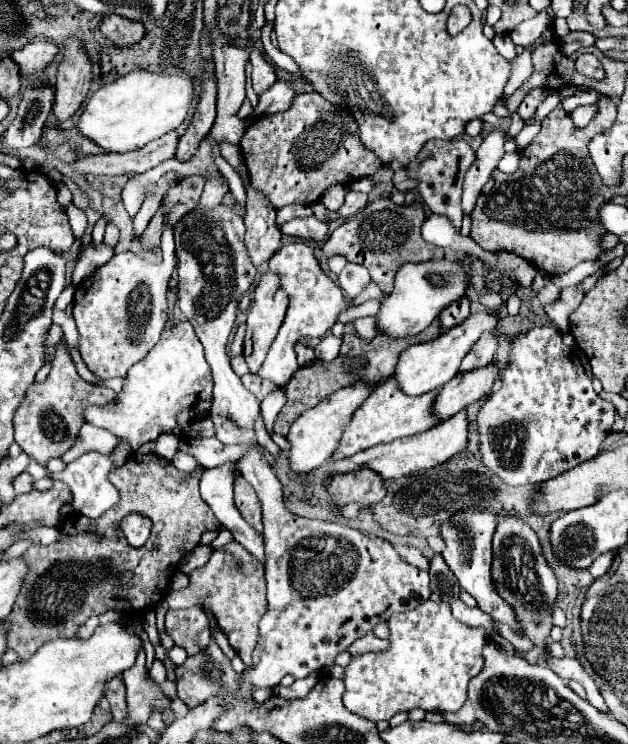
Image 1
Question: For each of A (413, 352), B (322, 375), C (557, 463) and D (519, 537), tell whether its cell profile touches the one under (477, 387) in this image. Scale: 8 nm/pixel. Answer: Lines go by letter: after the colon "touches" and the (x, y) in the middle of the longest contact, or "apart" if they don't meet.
A: touches (448, 380)
B: apart
C: touches (495, 383)
D: apart

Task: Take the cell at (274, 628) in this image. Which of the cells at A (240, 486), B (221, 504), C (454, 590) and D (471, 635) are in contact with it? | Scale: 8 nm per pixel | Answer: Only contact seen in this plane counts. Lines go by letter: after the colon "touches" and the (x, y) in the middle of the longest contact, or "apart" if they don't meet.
A: touches (256, 495)
B: touches (264, 548)
C: touches (429, 580)
D: touches (408, 610)

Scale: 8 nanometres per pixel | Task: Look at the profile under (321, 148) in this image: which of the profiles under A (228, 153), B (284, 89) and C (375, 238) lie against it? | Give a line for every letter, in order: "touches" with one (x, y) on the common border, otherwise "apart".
A: touches (240, 153)
B: touches (277, 112)
C: apart

